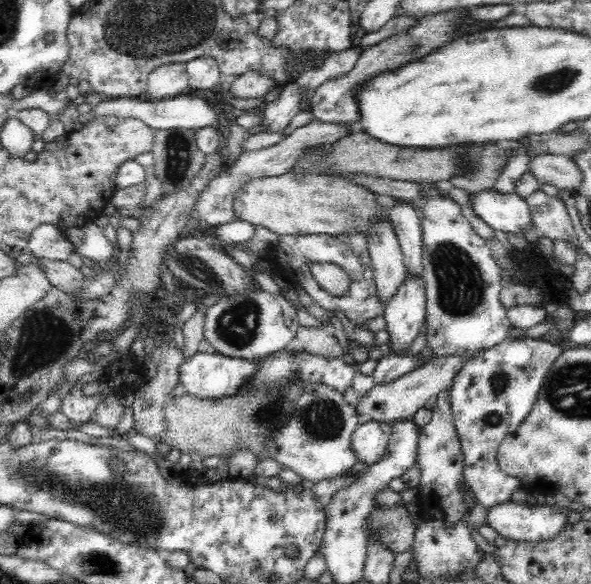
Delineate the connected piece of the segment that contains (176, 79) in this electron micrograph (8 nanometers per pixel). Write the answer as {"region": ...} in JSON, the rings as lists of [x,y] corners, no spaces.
{"region":[[[185,62],[164,63],[154,67],[149,74],[145,97],[151,101],[160,101],[188,91],[189,75]]]}

